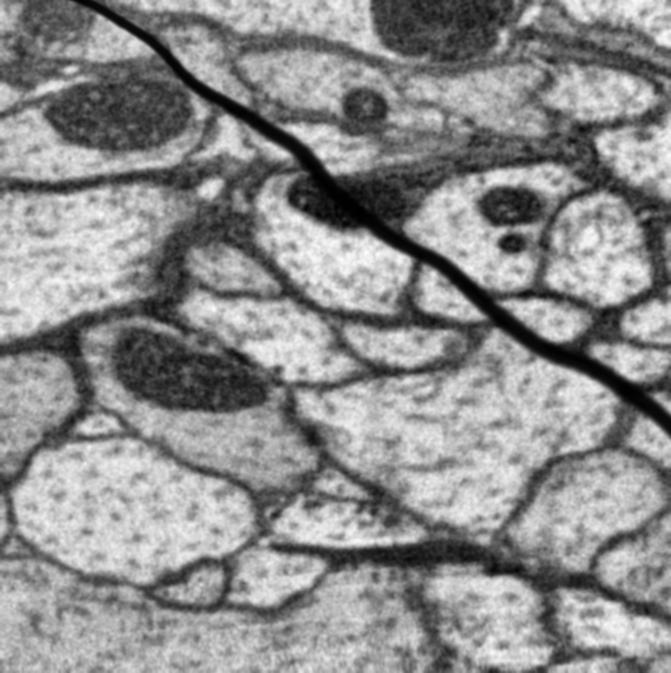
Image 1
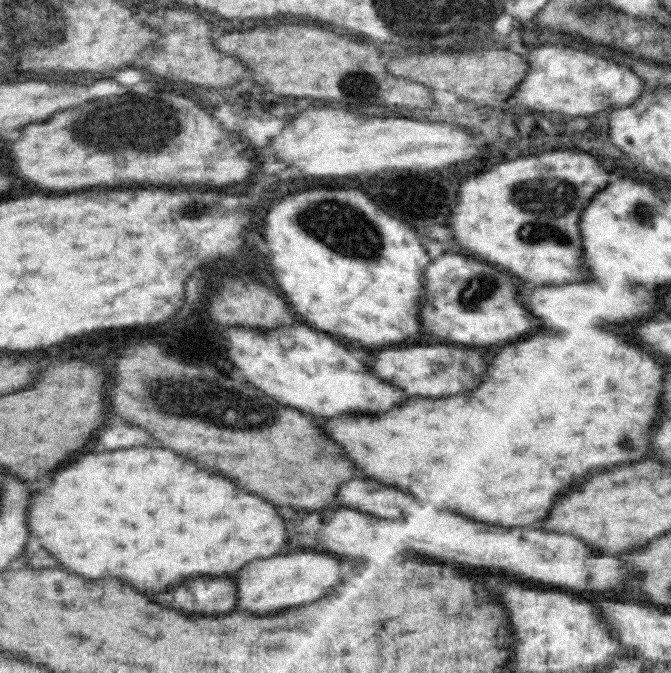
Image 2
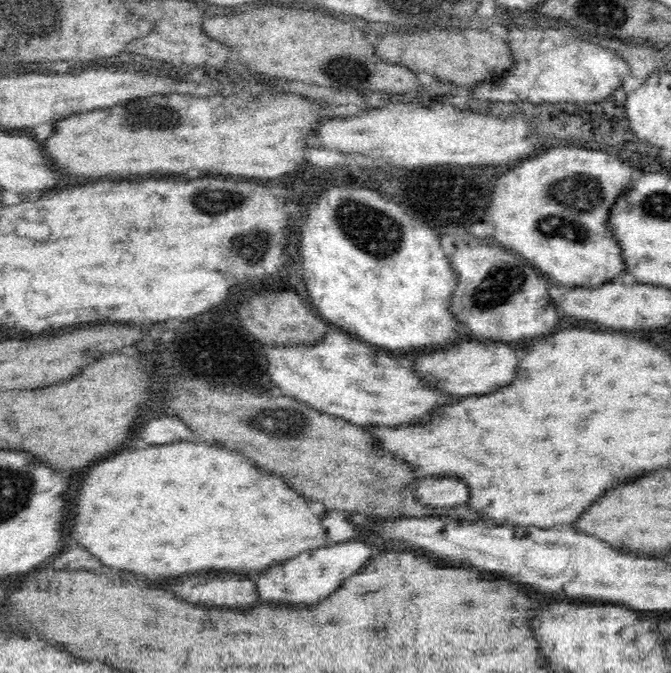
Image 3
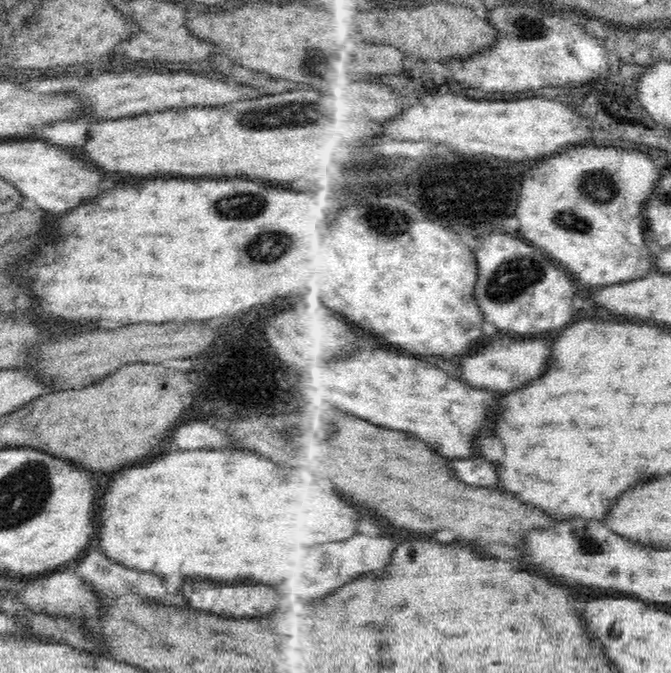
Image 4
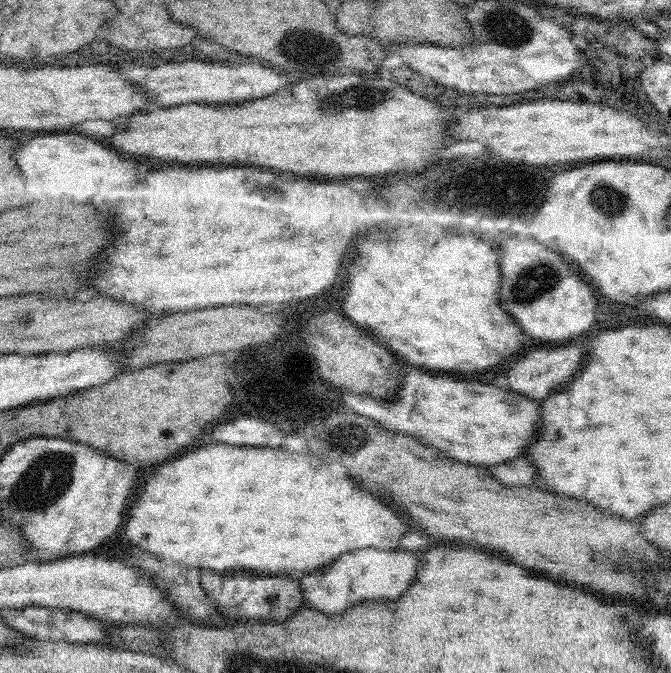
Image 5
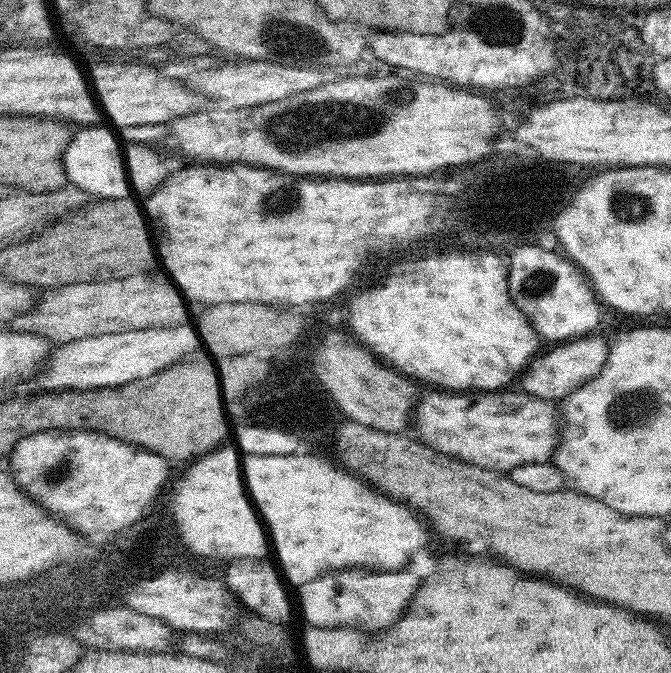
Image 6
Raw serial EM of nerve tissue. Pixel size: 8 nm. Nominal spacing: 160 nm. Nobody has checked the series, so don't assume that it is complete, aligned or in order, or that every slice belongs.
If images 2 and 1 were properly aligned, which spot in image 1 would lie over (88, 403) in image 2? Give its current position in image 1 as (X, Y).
(96, 393)

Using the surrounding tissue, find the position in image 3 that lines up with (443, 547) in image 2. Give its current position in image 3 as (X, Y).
(439, 552)

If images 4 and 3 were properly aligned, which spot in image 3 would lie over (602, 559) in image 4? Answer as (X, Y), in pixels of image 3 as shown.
(601, 566)

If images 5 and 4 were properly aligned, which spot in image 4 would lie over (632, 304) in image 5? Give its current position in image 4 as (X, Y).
(627, 297)

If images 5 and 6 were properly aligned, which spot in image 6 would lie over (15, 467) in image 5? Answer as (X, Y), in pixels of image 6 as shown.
(14, 465)

